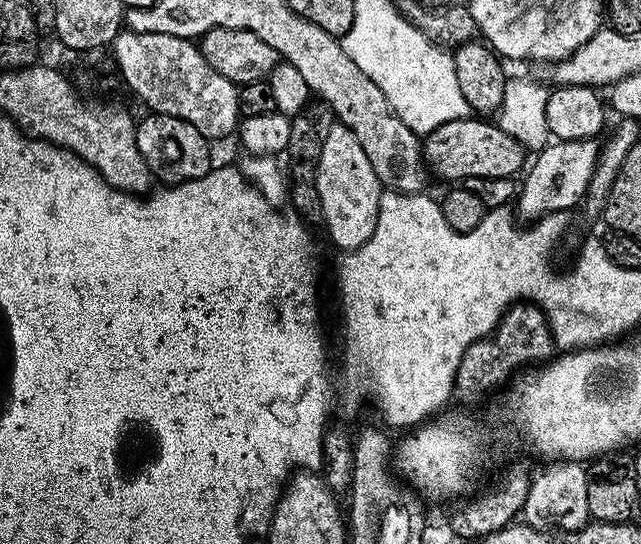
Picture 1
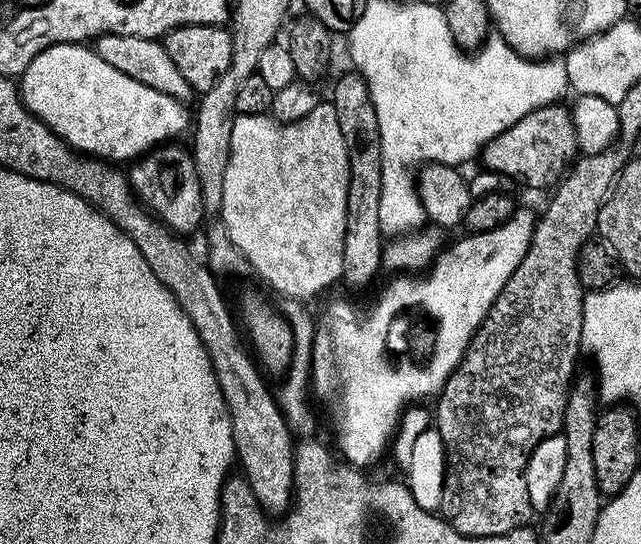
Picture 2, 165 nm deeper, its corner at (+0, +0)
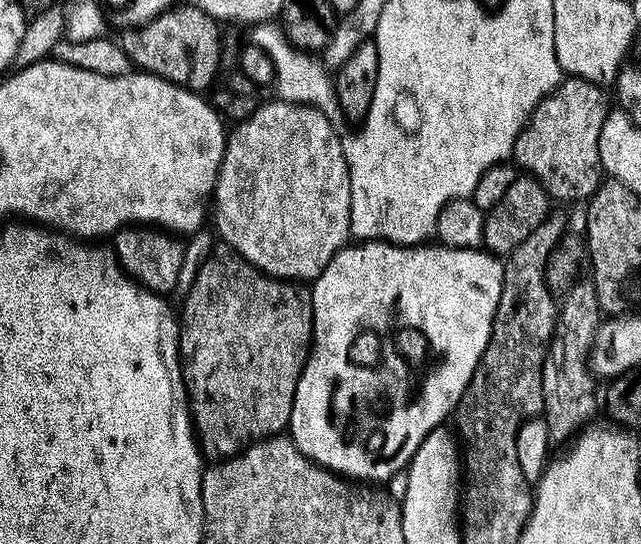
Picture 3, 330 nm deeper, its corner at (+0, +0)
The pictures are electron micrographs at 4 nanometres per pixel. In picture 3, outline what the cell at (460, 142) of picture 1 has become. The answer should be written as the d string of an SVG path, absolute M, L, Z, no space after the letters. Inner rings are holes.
M576 76L561 79L555 90L536 105L520 129L511 159L517 169L533 176L553 201L587 202L600 189L605 171L598 158L598 134L602 134L602 122L606 122L610 111L604 92L601 85Z

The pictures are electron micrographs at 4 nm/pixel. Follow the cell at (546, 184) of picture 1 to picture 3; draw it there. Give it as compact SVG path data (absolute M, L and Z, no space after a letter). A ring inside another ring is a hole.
M352 242L330 258L326 270L311 285L312 294L312 350L308 364L298 378L298 390L294 390L294 410L290 414L288 428L293 442L306 458L321 464L345 478L357 482L387 482L396 472L403 472L412 463L412 455L420 443L453 415L456 404L462 398L486 346L490 342L494 314L498 298L502 294L504 266L497 257L480 248L445 248L435 246L401 246L387 242Z

